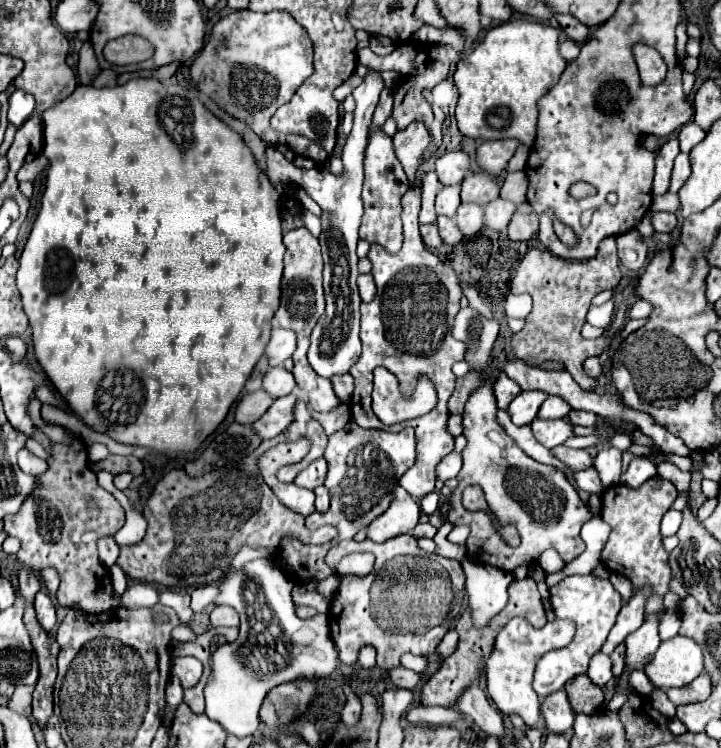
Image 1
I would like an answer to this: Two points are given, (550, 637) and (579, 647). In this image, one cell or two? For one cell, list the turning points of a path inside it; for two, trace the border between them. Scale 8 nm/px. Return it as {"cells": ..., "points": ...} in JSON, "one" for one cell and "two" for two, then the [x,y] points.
{"cells":"two","points":[[541,699],[539,699],[532,686],[537,661],[546,652],[568,646],[576,633],[576,623],[573,620],[558,618]]}

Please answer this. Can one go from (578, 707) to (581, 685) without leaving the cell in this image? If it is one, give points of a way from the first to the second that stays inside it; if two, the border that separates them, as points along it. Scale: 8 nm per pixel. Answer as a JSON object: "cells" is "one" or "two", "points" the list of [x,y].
{"cells":"one","points":[[581,696]]}

